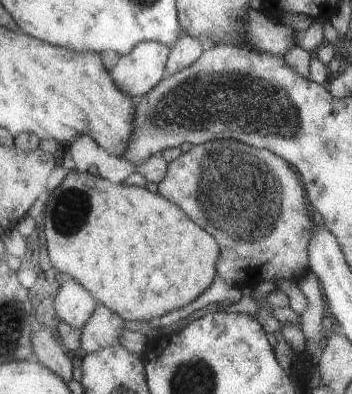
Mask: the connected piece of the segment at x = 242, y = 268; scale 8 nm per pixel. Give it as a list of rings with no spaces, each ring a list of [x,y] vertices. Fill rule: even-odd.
[[[215,139],[193,145],[188,152],[181,153],[178,158],[168,162],[165,178],[158,184],[158,193],[175,203],[197,226],[206,230],[220,246],[220,257],[216,264],[218,275],[228,284],[235,285],[237,288],[251,287],[254,290],[261,281],[272,282],[277,288],[279,280],[291,280],[298,282],[309,270],[308,246],[312,239],[312,229],[315,226],[311,215],[310,207],[305,202],[305,189],[300,179],[300,174],[294,166],[291,166],[284,158],[272,153],[267,149],[252,147],[251,145],[236,141],[235,139]]]

